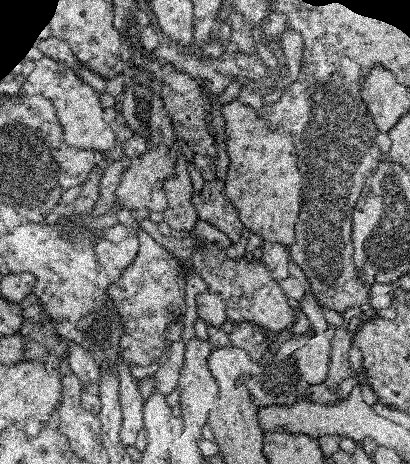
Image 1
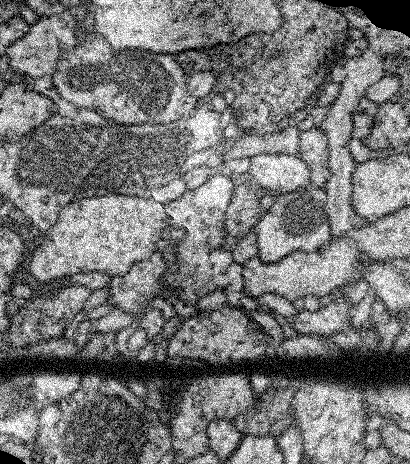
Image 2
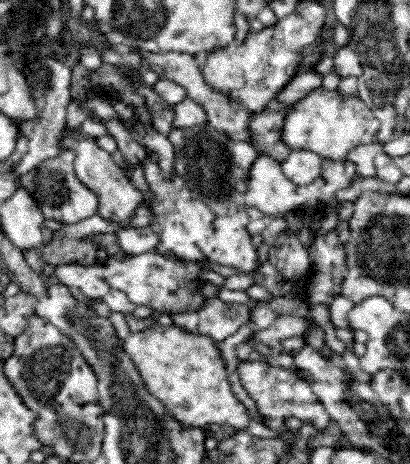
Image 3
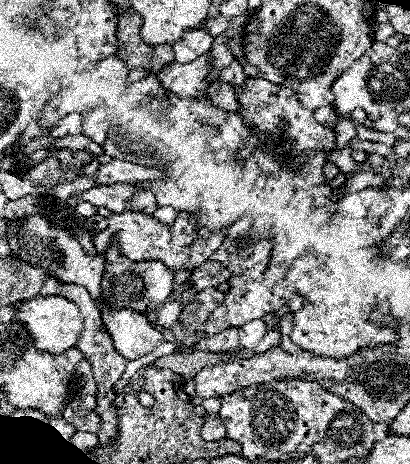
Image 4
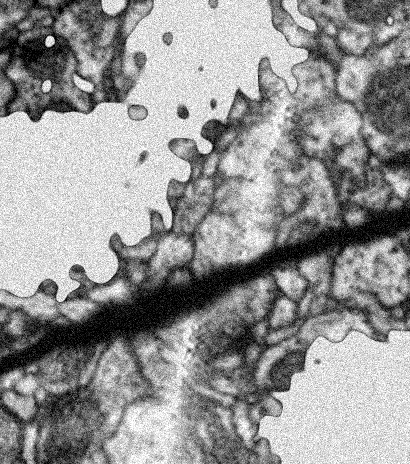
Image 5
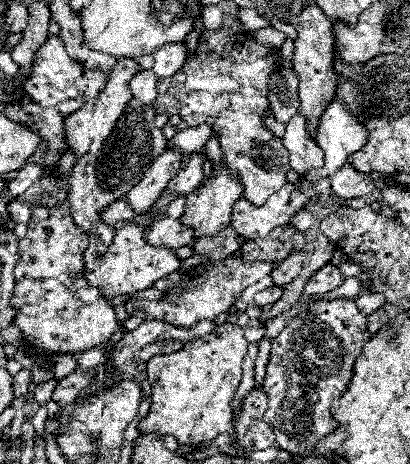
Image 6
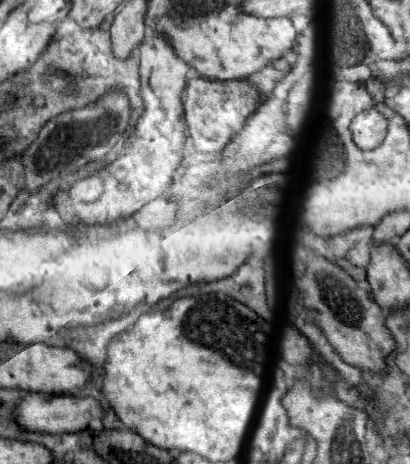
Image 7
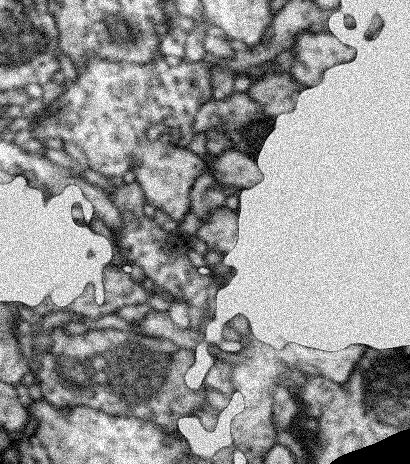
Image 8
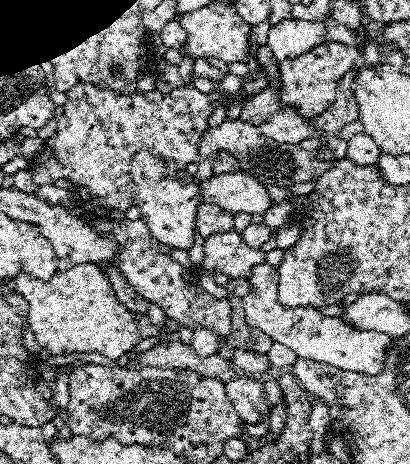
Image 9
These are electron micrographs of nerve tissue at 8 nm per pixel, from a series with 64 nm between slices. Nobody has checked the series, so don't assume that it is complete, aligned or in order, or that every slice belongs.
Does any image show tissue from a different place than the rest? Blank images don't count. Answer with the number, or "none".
7

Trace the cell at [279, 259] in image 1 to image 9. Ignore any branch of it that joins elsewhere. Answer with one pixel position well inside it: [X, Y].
[204, 342]

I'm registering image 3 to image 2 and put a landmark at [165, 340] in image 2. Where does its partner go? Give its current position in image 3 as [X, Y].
[245, 266]

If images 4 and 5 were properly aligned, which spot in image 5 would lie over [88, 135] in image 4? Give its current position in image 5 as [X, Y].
[280, 282]

